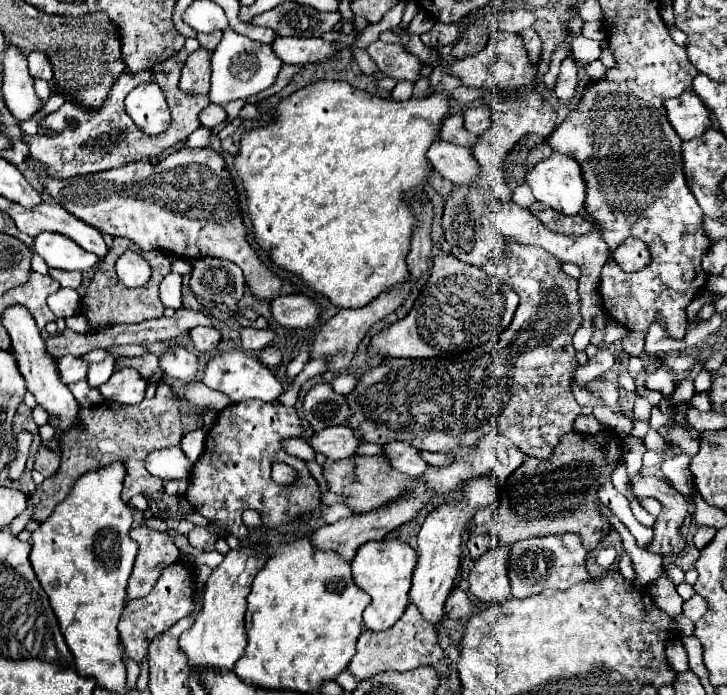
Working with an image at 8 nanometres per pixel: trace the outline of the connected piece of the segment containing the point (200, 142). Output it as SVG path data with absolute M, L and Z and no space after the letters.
M199 128L191 136L187 136L183 146L185 148L203 148L203 146L209 144L209 138L211 138L211 130L209 128Z

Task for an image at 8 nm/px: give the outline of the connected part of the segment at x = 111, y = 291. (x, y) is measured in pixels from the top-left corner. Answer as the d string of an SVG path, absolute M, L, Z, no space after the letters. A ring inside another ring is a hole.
M115 238L113 240L113 248L109 250L109 254L95 268L95 276L93 276L93 280L91 280L89 288L87 288L85 298L83 298L83 314L89 318L89 322L93 326L119 324L119 322L143 322L143 320L151 320L151 318L161 318L165 306L159 300L159 284L169 272L171 272L171 262L167 258L163 258L163 254L159 250L143 251L133 241L127 240L127 238ZM129 249L141 254L151 266L151 278L149 278L149 282L143 288L135 288L135 290L125 288L117 280L117 276L113 272L115 260Z

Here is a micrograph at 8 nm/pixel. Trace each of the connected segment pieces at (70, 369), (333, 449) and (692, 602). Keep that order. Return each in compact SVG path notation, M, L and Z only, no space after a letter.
M59 356L55 360L55 364L57 364L59 376L65 384L79 382L79 380L87 378L87 364L81 362L77 356Z
M329 426L309 438L309 446L329 460L343 460L353 456L359 444L361 440L357 440L353 430L347 426Z
M695 594L693 598L689 598L685 604L683 604L683 608L695 608L695 620L699 620L707 610L707 602L705 602L705 598L703 596L699 596L699 594Z

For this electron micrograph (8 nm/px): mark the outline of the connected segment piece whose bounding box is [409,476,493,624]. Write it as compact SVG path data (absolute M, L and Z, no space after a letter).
M481 476L463 486L463 496L457 498L457 504L443 504L435 508L423 522L419 532L419 560L413 572L413 586L409 590L409 600L419 608L423 618L431 624L443 620L443 604L453 588L453 580L461 560L461 534L471 522L473 514L479 506L487 506L493 502L493 484L491 478Z

